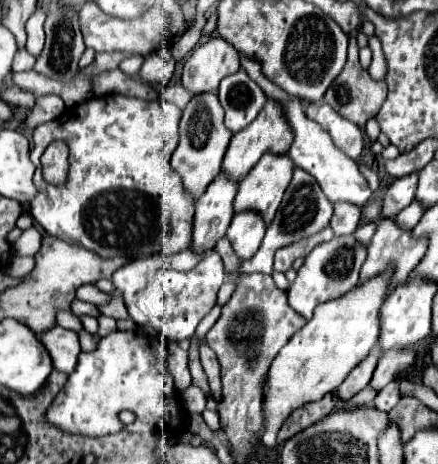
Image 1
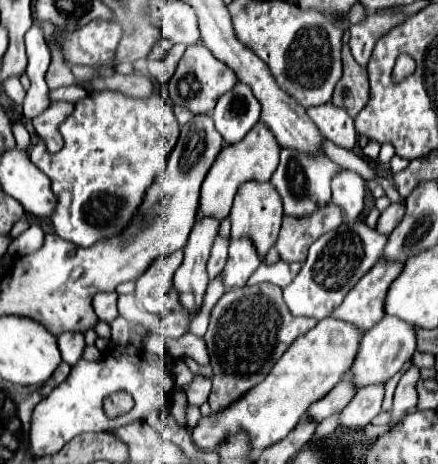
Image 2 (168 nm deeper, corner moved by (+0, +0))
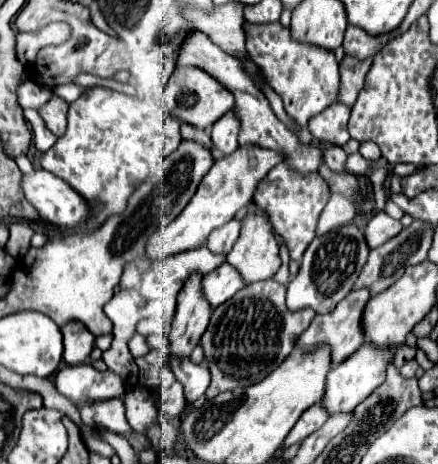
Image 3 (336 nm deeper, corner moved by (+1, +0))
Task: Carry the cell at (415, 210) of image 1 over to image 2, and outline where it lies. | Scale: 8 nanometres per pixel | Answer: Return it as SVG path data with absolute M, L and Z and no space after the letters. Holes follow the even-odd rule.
M363 221L341 223L337 229L321 235L309 247L307 261L303 263L297 277L283 289L283 301L287 303L289 311L293 315L315 319L331 315L345 297L345 291L349 291L349 287L353 287L353 283L357 283L357 279L361 279L361 275L365 275L373 263L377 263L387 245L387 239L389 235L381 235L377 229L369 229Z

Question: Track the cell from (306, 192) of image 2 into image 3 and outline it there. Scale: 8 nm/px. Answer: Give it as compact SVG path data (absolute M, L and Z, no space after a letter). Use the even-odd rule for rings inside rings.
M192 31L184 43L184 47L178 53L178 65L194 65L200 67L202 71L206 71L208 75L212 75L218 83L222 83L222 87L226 87L236 99L234 99L234 113L240 121L240 135L238 135L238 143L240 145L250 145L250 141L254 145L266 147L266 149L276 149L288 155L288 163L292 167L296 167L298 171L318 171L322 155L318 147L300 147L300 143L296 143L296 137L292 135L292 131L286 129L286 125L274 115L268 99L264 97L264 93L260 89L256 89L254 81L248 77L244 65L234 59L232 55L224 53L218 45L214 45L210 41L208 35L204 35L202 31Z

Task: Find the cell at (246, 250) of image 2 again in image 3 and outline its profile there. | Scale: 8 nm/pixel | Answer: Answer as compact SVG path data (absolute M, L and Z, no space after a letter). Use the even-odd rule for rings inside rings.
M228 263L220 265L216 271L212 271L202 279L202 295L212 309L228 301L242 287L244 287L244 281L240 279L238 271L232 269L232 265Z

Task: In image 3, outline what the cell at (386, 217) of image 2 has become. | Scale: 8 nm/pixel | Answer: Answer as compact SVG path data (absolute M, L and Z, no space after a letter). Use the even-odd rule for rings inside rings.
M384 211L374 215L364 231L366 243L370 249L376 249L380 245L384 245L386 241L390 241L392 237L396 237L402 231L402 223L394 221L392 217L388 217Z

